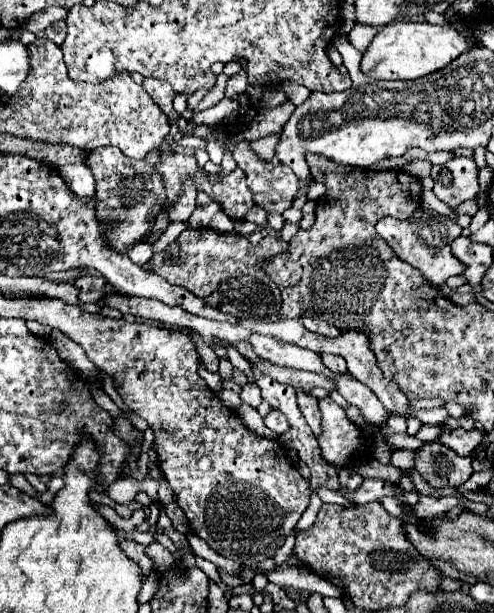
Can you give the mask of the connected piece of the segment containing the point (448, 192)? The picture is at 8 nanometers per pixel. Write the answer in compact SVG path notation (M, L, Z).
M454 157L444 165L434 165L430 173L434 195L450 209L478 195L478 169L472 157Z

